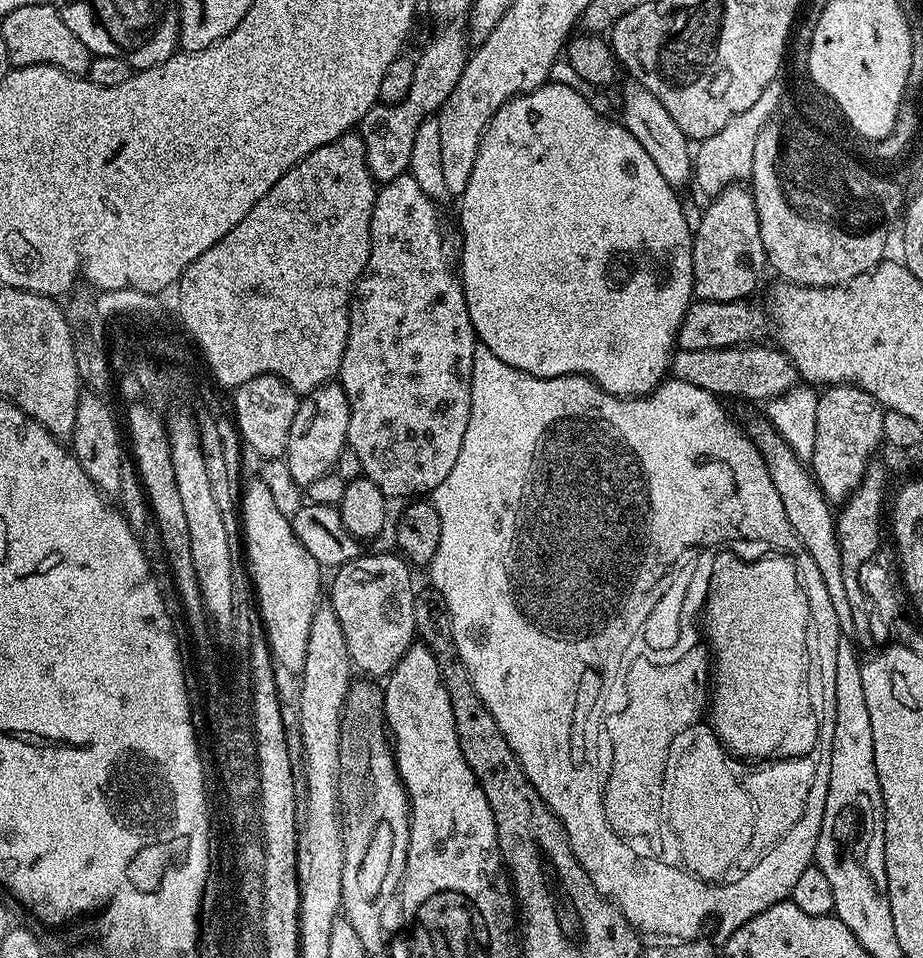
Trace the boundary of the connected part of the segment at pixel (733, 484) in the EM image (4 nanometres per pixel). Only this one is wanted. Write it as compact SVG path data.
M477 343L474 350L474 366L472 367L472 393L470 394L470 422L466 426L466 438L462 438L462 450L458 450L458 462L454 462L454 470L450 470L450 474L446 474L446 482L442 482L436 487L436 491L431 493L430 503L438 510L438 518L442 518L442 534L438 538L438 550L434 554L430 571L432 571L432 584L436 587L436 592L441 596L443 607L446 609L449 616L452 618L452 629L454 630L454 642L456 643L456 652L460 655L460 661L466 666L466 670L470 674L470 682L474 686L474 690L478 694L478 698L482 698L482 702L486 706L486 710L490 710L490 714L498 722L498 730L502 730L502 734L506 738L506 742L510 746L510 750L514 750L514 754L518 758L518 762L522 766L522 770L526 774L526 778L534 786L534 790L538 790L538 794L546 802L546 806L557 816L560 824L566 830L568 841L572 847L572 853L578 858L578 862L586 870L586 874L590 878L590 882L594 882L596 889L612 901L619 908L629 924L641 933L653 932L653 937L656 938L671 938L673 941L679 942L682 940L698 940L707 938L713 942L723 942L730 938L730 934L734 934L734 930L738 930L738 926L742 926L746 922L750 922L750 918L754 918L758 914L762 914L770 906L780 904L782 901L791 897L794 885L798 883L798 877L802 875L802 870L813 867L816 858L816 847L818 846L818 834L822 830L822 810L826 810L826 790L830 786L830 754L832 753L832 739L834 738L834 718L836 717L836 703L834 702L834 666L836 665L836 651L838 650L838 642L842 638L838 621L834 616L833 603L830 602L830 597L826 592L826 586L823 585L823 580L817 574L813 574L813 564L808 556L807 550L804 547L797 547L794 555L798 558L798 566L800 567L800 577L803 585L809 588L809 605L810 605L810 626L808 628L808 652L810 653L810 706L812 712L817 718L817 742L814 751L814 759L816 762L816 773L814 774L814 786L810 786L810 794L806 798L806 806L802 810L802 818L798 818L798 822L794 822L794 826L790 826L790 830L785 834L775 846L771 848L743 876L736 877L735 880L728 884L707 884L704 880L699 880L697 876L691 876L682 868L675 868L663 862L657 864L640 864L640 860L627 848L625 837L618 835L614 829L606 822L606 814L604 813L604 790L602 787L602 768L600 772L600 744L602 748L602 701L604 698L604 689L608 687L608 681L612 679L612 675L618 670L618 666L622 662L622 658L629 655L633 640L636 634L641 632L642 626L645 625L646 618L650 616L651 610L657 605L659 598L666 594L673 582L681 575L688 564L692 560L692 549L700 546L714 546L722 542L727 543L732 538L742 538L749 542L755 542L759 538L760 532L776 532L776 536L780 540L792 540L793 531L790 522L787 521L786 512L782 506L782 499L778 496L778 491L774 488L774 483L770 480L770 474L767 473L767 464L763 460L763 456L759 449L755 446L748 448L740 448L740 440L736 436L732 436L732 420L728 417L728 412L723 408L721 401L713 396L711 392L702 390L693 384L681 384L679 382L662 382L647 396L637 396L629 398L626 396L615 396L606 390L602 390L593 380L586 376L559 376L558 378L538 378L526 374L522 370L518 370L514 366L510 366L506 362L502 362L502 358L498 358L490 350L490 346L482 343Z

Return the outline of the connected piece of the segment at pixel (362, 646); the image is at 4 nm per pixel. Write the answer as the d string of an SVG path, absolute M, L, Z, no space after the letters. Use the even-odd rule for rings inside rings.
M372 552L355 556L335 569L332 580L332 609L342 622L342 634L346 636L346 650L352 659L353 669L368 678L384 678L394 670L398 658L417 639L414 610L418 603L416 592L412 589L412 572L403 555L392 552Z

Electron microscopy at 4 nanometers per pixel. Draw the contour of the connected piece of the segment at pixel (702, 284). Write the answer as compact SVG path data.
M731 186L715 199L708 209L701 211L701 224L692 238L694 258L695 299L710 302L748 300L760 284L760 275L766 271L758 210L751 191L744 186Z

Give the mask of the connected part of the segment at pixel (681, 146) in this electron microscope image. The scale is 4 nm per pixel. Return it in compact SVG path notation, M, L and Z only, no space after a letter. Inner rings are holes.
M631 78L625 81L624 93L620 96L621 102L624 103L624 117L622 117L624 128L630 130L634 138L638 138L642 150L650 154L650 159L654 161L654 166L658 166L662 178L666 178L666 182L670 182L673 188L683 189L683 184L686 182L688 184L693 179L693 145L688 136L682 134L682 130L678 130L678 122L670 118L666 106L662 106L662 102L658 102L658 98L654 98L654 94L646 90L646 86Z

